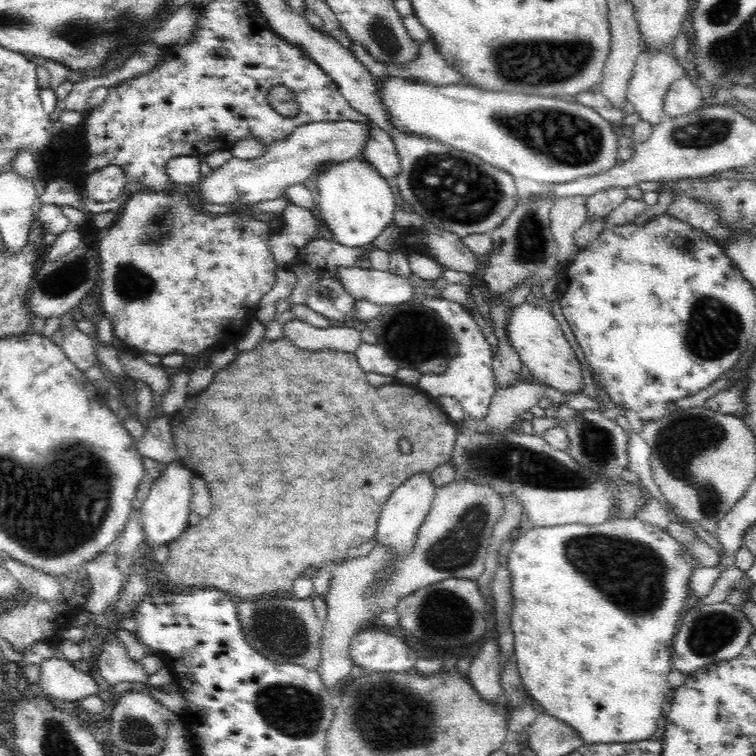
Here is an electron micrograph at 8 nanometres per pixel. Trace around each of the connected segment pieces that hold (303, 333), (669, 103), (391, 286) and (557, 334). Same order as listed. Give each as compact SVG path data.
M297 318L282 323L283 336L291 340L298 348L318 352L318 350L335 350L336 352L352 352L355 353L358 347L363 343L362 336L365 332L360 332L353 327L340 327L334 325L330 328L316 328L306 324Z
M685 74L670 85L665 96L663 111L668 117L686 116L702 107L700 88Z
M350 265L349 268L338 268L338 279L348 296L357 300L371 302L375 306L387 304L396 306L413 298L416 287L410 279L378 270L360 268Z
M524 302L516 306L508 316L508 339L516 349L529 375L537 378L542 384L551 386L563 394L578 394L584 390L584 369L578 361L570 342L564 337L560 324L552 313L542 307Z

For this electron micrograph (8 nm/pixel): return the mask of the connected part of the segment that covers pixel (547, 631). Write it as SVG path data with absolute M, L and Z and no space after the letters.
M636 517L632 519L620 519L618 521L610 520L595 525L562 524L560 526L534 527L524 524L515 535L514 544L512 544L512 550L510 550L510 554L508 554L508 562L506 562L506 565L508 565L510 573L512 573L512 597L514 597L514 604L512 604L511 630L513 631L514 636L516 667L518 667L522 685L524 686L527 696L534 698L534 700L539 703L539 706L542 707L544 713L555 716L555 718L560 719L562 722L568 724L568 726L574 728L586 745L638 742L639 740L650 739L650 736L656 732L656 722L658 722L658 718L660 718L662 714L662 704L671 698L672 693L672 687L670 687L669 682L669 672L671 671L671 646L673 645L673 639L677 634L680 618L682 617L686 603L689 601L691 595L690 587L688 586L690 586L690 576L692 576L694 568L686 562L686 557L683 554L682 544L677 542L670 534L663 529L659 529L657 526L644 522Z

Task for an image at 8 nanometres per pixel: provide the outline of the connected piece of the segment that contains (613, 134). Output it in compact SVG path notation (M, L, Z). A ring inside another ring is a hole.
M390 75L376 83L376 91L384 101L392 125L405 134L432 137L452 148L477 156L487 164L508 172L516 182L518 195L538 193L552 185L570 183L584 176L598 175L615 168L625 154L620 149L619 129L593 108L574 99L538 96L516 92L478 89L466 84L433 85Z

